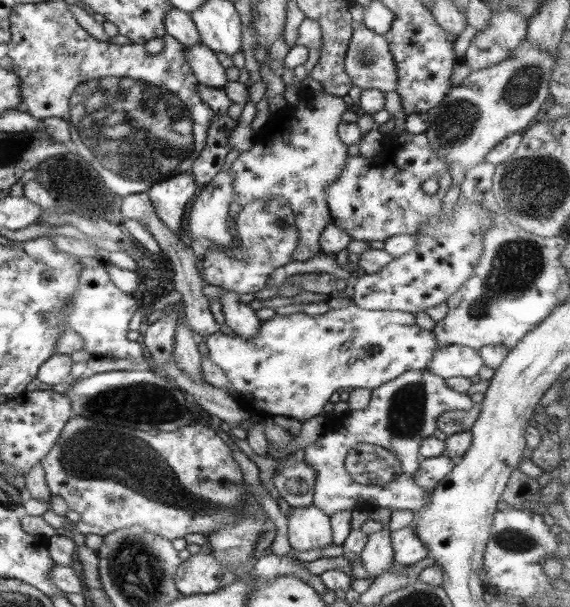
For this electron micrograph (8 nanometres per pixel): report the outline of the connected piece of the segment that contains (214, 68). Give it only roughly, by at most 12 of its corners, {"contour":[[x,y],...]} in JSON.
{"contour":[[200,42],[183,58],[198,84],[222,88],[226,73],[214,51]]}

